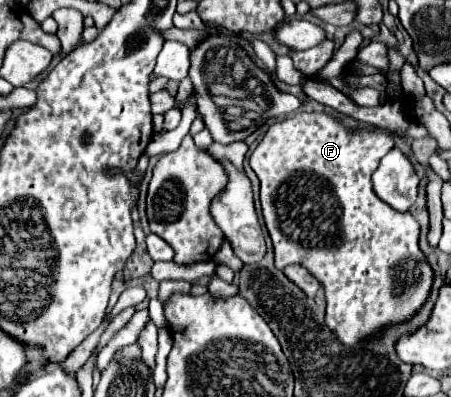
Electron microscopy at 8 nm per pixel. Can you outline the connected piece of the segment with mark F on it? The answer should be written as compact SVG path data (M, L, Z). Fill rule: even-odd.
M293 114L287 116L285 120L277 120L275 124L269 126L267 134L263 136L263 140L257 144L257 148L253 150L249 164L255 170L257 178L261 180L261 208L263 208L263 218L267 224L267 230L273 238L273 246L275 246L275 266L277 268L285 268L287 264L301 264L305 266L325 288L325 296L327 296L327 316L325 316L325 324L327 328L331 328L335 332L335 336L345 344L345 346L355 346L361 340L375 336L377 330L381 326L387 326L391 322L401 322L407 320L415 314L415 310L427 300L431 282L433 282L433 270L429 268L429 264L425 262L423 252L417 246L417 238L419 238L419 224L417 220L409 214L409 212L397 212L393 210L389 204L385 204L383 200L377 198L377 194L371 188L371 174L375 172L375 168L379 166L379 160L393 148L393 138L381 132L351 132L345 126L337 124L331 116L327 114Z

